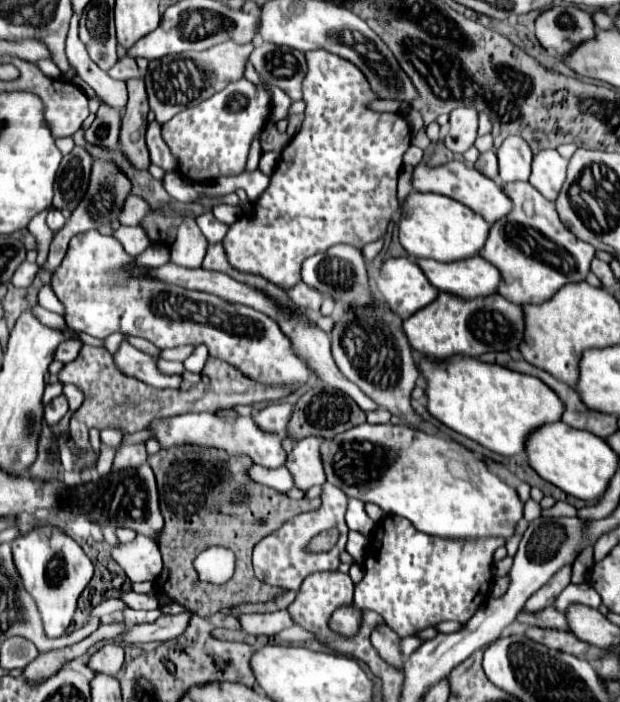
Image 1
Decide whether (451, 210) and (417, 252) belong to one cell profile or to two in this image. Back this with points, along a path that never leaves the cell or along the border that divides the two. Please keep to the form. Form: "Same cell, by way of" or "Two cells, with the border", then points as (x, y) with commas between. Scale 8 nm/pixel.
Same cell, by way of (414, 237)

